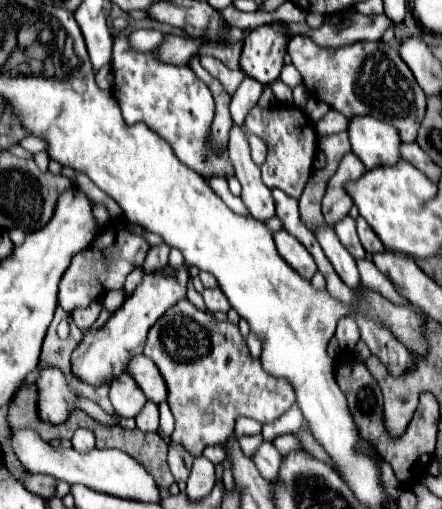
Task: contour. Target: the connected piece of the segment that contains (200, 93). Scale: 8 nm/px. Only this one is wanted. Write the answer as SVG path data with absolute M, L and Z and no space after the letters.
M117 34L113 44L113 74L115 74L115 86L113 94L121 106L123 118L129 124L145 122L149 128L153 128L163 140L171 144L177 158L183 160L189 168L199 172L201 176L231 176L231 160L225 154L215 156L207 148L207 134L209 124L215 114L213 96L195 76L195 72L189 66L169 66L155 58L153 52L137 54L129 48L127 36Z

